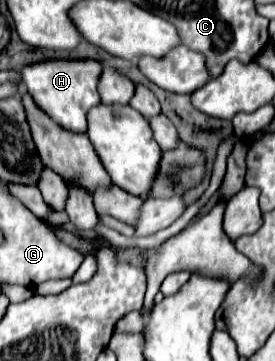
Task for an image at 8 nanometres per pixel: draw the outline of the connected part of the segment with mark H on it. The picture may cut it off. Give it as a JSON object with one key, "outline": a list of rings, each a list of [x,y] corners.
{"outline":[[[48,59],[48,61],[24,65],[22,69],[26,89],[36,101],[36,105],[44,109],[58,125],[76,133],[86,131],[86,113],[90,107],[100,103],[100,95],[96,89],[100,73],[102,73],[102,65],[94,59],[80,59],[80,61]]]}

